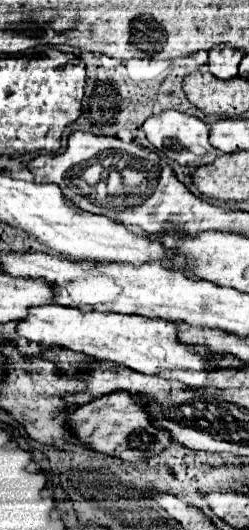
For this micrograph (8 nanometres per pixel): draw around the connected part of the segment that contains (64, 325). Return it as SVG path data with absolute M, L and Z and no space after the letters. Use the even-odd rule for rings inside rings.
M58 304L32 306L28 316L16 326L18 336L40 348L68 348L82 352L92 360L108 360L132 368L140 374L154 374L166 380L180 380L190 386L202 386L208 376L208 364L196 346L176 340L176 324L160 318L144 318L112 312L82 312L78 308L60 308Z

